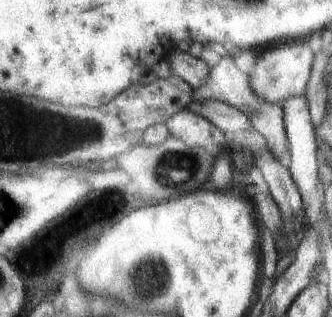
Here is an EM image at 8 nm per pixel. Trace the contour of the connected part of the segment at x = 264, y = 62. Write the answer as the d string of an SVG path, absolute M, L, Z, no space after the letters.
M294 42L292 46L288 46L288 44L276 46L272 50L266 50L264 54L259 54L258 58L254 71L250 74L251 85L256 94L269 103L279 105L288 97L304 96L315 59L314 51L306 42L302 42L302 44Z

